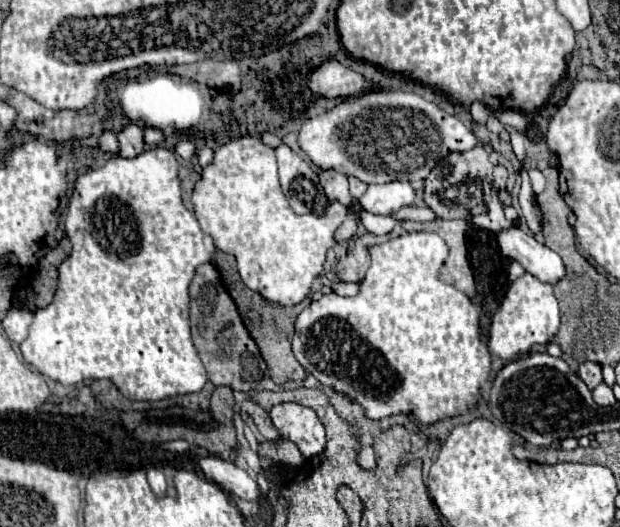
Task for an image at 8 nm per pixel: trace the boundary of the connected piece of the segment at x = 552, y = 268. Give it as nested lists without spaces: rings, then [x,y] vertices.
[[[517,225],[499,231],[497,245],[505,257],[519,261],[527,273],[535,275],[541,281],[553,285],[565,275],[561,257],[543,243],[539,243],[533,235],[523,233]]]

